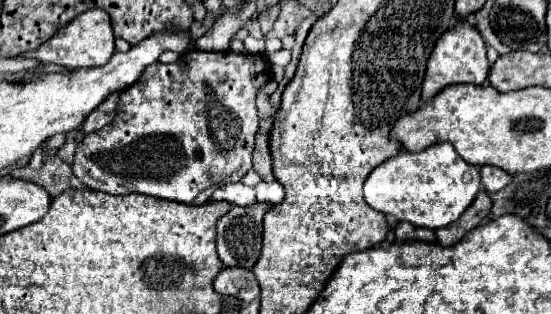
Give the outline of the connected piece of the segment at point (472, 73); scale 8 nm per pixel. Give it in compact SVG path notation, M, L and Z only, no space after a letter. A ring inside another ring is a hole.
M458 19L454 27L446 29L442 37L438 37L438 43L434 45L434 51L426 65L426 75L422 83L422 99L434 97L440 89L452 83L486 83L486 75L490 71L490 63L486 57L486 43L476 27L472 27L466 19Z

